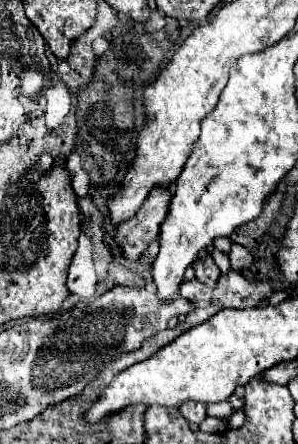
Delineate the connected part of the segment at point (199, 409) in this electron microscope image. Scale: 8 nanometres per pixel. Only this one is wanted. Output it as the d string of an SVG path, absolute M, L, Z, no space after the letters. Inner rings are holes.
M186 402L182 404L180 408L182 416L188 420L188 422L202 422L206 418L206 404L194 404L194 402Z

